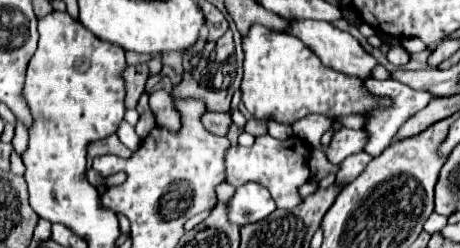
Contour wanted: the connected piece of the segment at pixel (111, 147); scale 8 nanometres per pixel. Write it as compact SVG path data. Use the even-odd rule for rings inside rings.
M112 134L112 136L104 138L104 140L92 142L88 146L88 156L94 158L94 152L96 154L116 154L116 156L121 158L128 158L130 156L130 150L124 144L120 144L120 140L116 138L116 134Z

